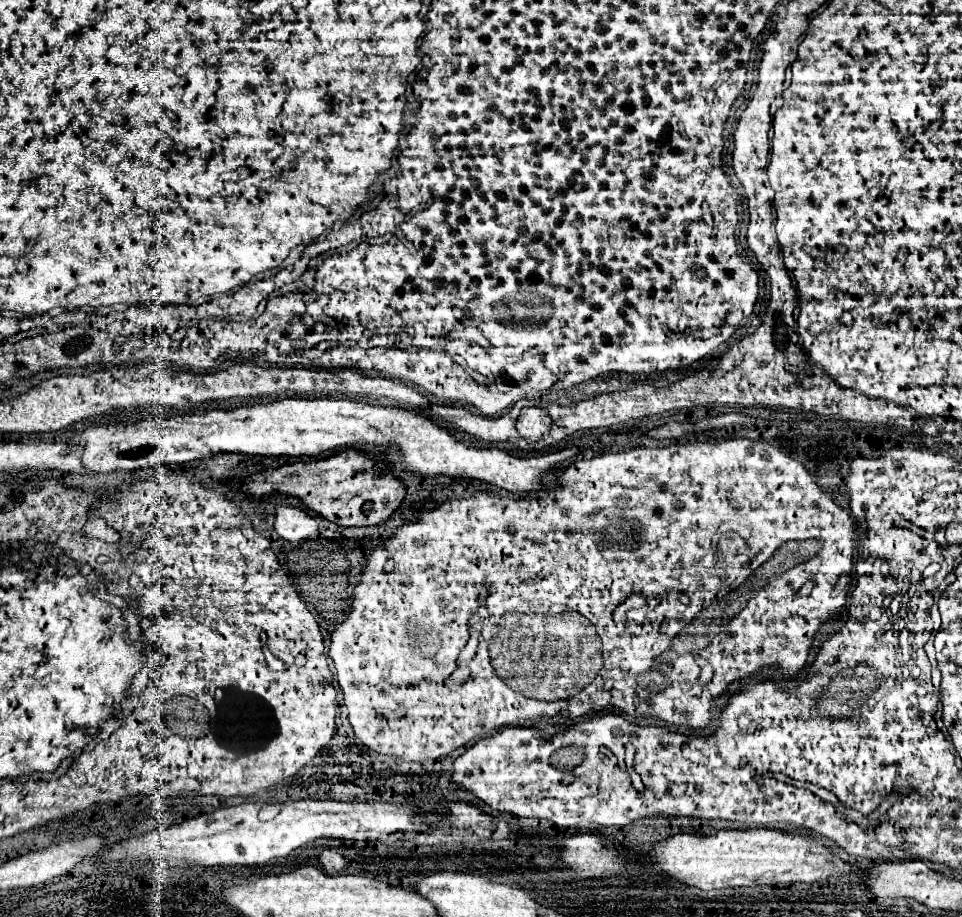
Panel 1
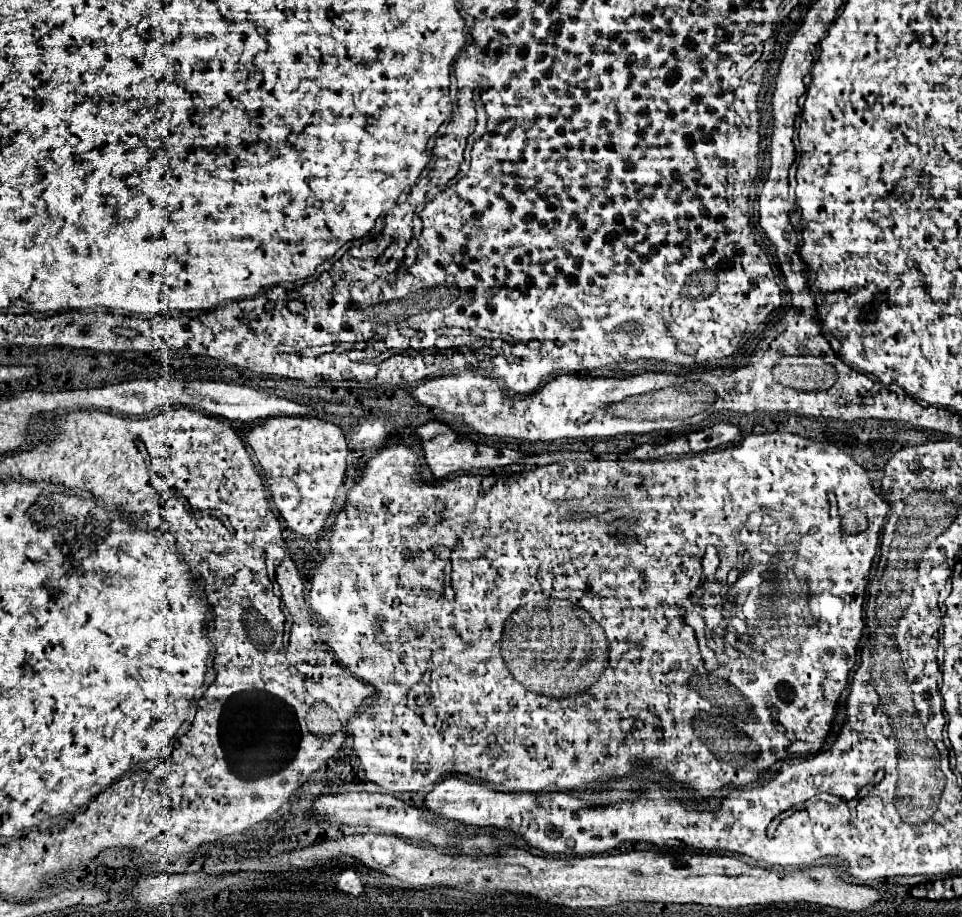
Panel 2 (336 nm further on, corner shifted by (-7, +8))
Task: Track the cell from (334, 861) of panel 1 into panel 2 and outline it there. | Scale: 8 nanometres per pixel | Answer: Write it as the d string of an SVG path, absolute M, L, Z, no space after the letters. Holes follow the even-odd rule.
M341 870L337 874L337 886L341 892L347 892L351 896L359 896L363 890L363 884L361 884L359 874L355 870Z

